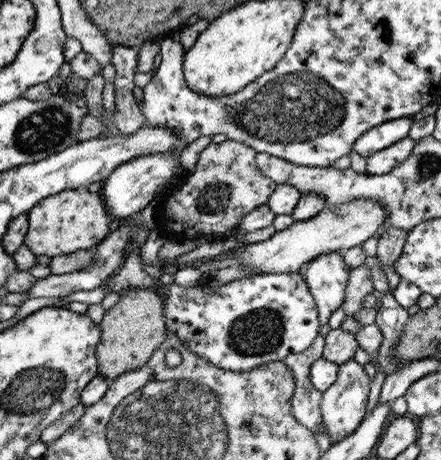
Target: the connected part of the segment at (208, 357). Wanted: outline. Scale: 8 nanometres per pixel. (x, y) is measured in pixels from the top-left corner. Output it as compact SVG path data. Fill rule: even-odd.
M298 271L296 273L267 273L267 274L254 274L248 278L240 278L229 283L226 283L215 290L205 289L203 285L198 287L184 288L177 284L170 285L160 285L157 289L158 294L163 297L163 310L165 326L168 332L175 333L178 336L178 340L185 345L189 351L204 357L206 362L224 370L244 372L250 371L253 368L259 367L260 365L266 364L268 362L280 362L285 359L286 356L290 354L297 354L305 349L308 349L312 342L319 336L318 330L321 327L319 322L318 308L310 293L309 287L307 286L305 276L303 271Z

